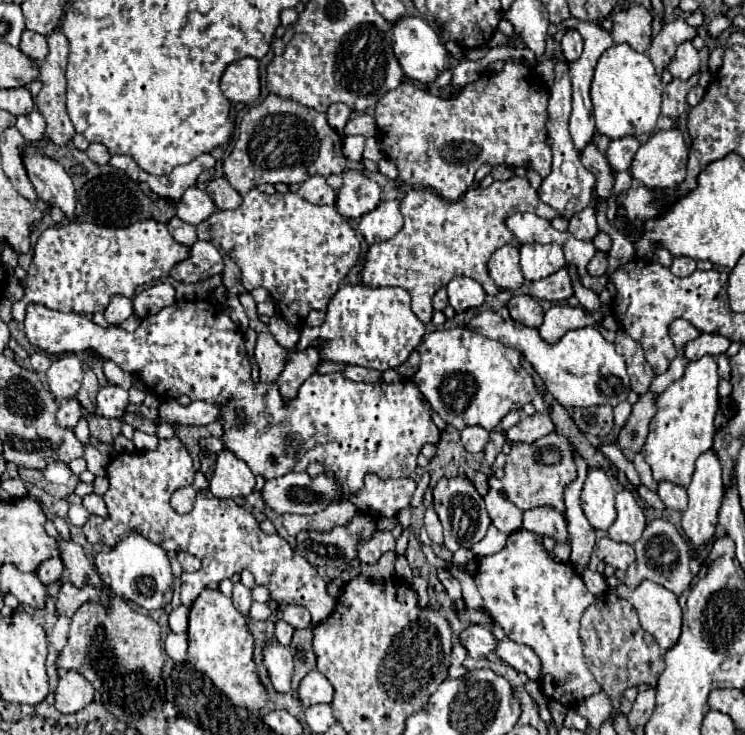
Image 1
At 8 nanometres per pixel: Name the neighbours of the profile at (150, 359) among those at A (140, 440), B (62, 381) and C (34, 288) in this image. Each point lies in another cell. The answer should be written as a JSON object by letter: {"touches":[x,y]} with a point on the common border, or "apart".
{"A":"apart","B":{"touches":[66,352]},"C":{"touches":[51,309]}}

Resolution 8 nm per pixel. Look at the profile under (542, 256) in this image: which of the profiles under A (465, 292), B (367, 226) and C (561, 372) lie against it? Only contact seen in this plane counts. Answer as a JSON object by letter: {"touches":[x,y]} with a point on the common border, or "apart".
{"A":"apart","B":"apart","C":"apart"}

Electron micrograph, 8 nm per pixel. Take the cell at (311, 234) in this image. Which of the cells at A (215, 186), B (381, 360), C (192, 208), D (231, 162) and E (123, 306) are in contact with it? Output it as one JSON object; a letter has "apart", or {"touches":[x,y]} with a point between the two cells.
{"A":{"touches":[231,209]},"B":{"touches":[330,299]},"C":{"touches":[205,219]},"D":{"touches":[249,190]},"E":"apart"}

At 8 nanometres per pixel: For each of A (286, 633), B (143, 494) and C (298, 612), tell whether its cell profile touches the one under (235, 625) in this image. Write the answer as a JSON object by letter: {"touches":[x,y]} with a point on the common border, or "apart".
{"A":"apart","B":{"touches":[199,594]},"C":"apart"}

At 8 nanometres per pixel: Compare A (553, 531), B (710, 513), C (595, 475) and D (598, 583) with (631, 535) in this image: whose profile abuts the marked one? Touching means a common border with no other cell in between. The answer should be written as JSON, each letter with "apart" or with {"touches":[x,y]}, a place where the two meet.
{"A":"apart","B":"apart","C":{"touches":[615,511]},"D":"apart"}

